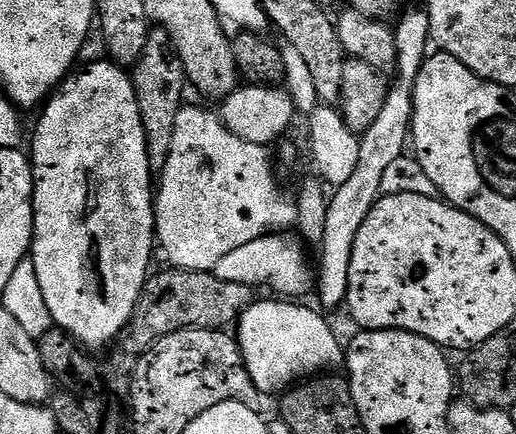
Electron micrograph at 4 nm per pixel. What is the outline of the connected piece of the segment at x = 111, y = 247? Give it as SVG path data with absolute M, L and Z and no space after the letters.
M109 59L80 69L71 72L45 102L42 118L34 129L34 146L28 149L34 167L32 258L53 324L79 345L95 351L122 336L146 286L151 272L150 256L154 249L156 253L156 181L148 163L133 76Z

